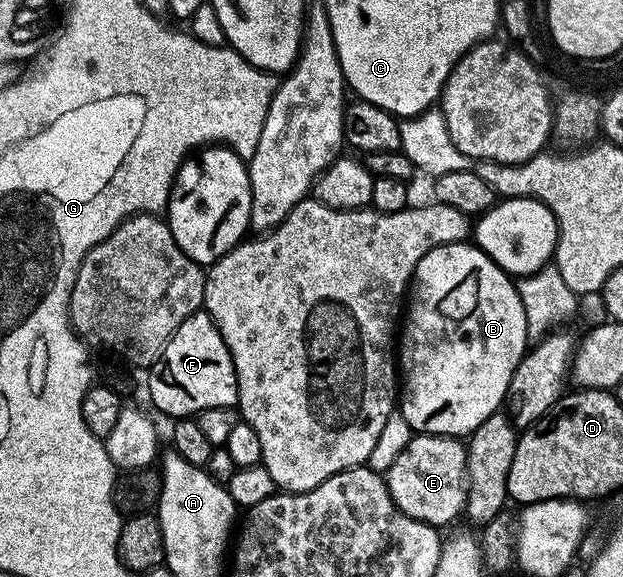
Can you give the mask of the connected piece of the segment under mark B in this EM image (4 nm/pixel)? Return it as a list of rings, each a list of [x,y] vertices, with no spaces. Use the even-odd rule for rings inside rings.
[[[465,242],[432,249],[432,253],[420,261],[400,331],[400,347],[401,343],[400,415],[406,418],[411,432],[469,437],[488,417],[503,410],[512,377],[532,342],[524,301],[515,280],[501,271],[478,246]]]

